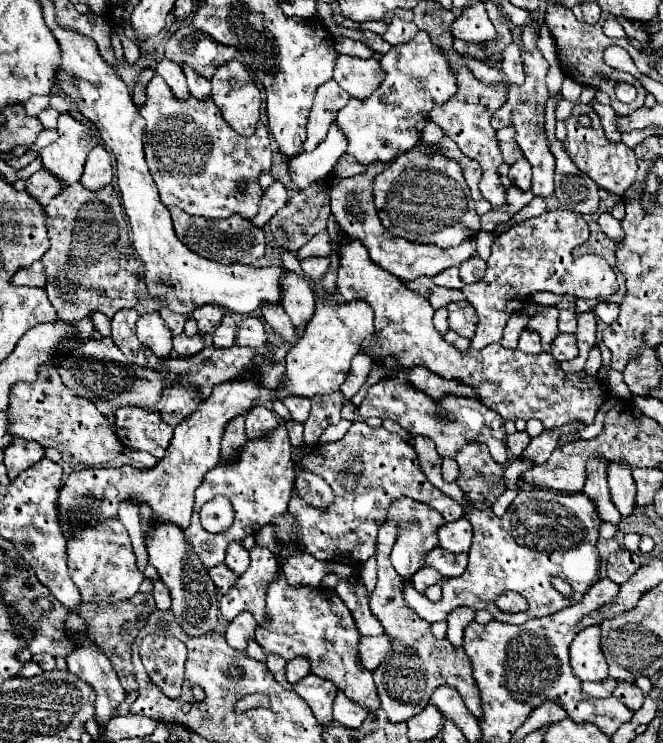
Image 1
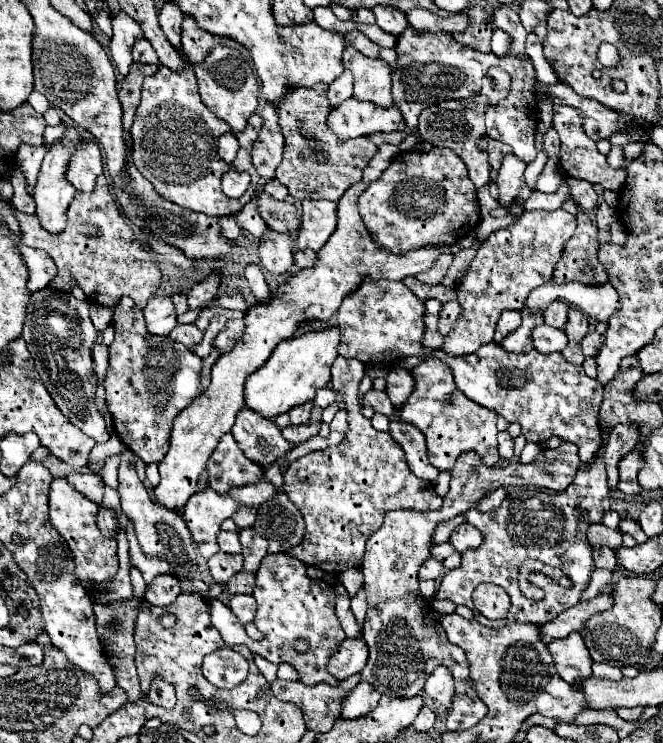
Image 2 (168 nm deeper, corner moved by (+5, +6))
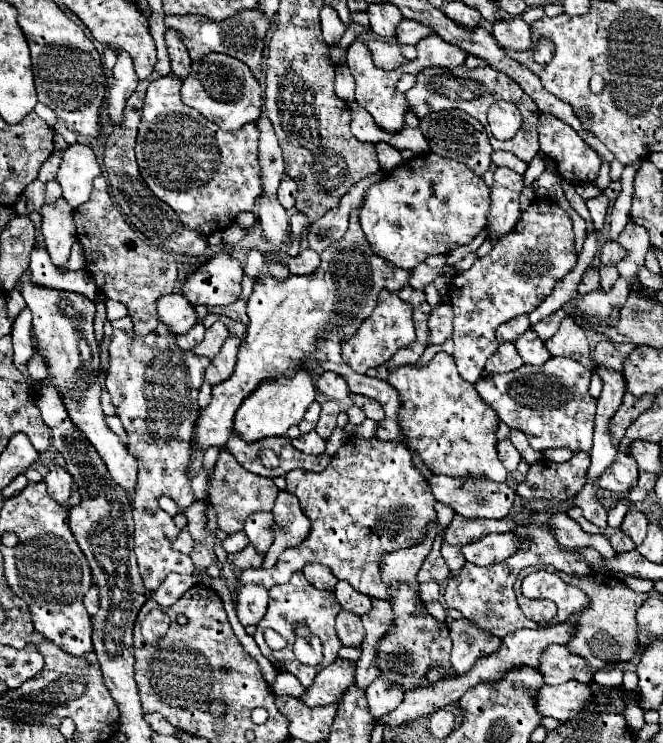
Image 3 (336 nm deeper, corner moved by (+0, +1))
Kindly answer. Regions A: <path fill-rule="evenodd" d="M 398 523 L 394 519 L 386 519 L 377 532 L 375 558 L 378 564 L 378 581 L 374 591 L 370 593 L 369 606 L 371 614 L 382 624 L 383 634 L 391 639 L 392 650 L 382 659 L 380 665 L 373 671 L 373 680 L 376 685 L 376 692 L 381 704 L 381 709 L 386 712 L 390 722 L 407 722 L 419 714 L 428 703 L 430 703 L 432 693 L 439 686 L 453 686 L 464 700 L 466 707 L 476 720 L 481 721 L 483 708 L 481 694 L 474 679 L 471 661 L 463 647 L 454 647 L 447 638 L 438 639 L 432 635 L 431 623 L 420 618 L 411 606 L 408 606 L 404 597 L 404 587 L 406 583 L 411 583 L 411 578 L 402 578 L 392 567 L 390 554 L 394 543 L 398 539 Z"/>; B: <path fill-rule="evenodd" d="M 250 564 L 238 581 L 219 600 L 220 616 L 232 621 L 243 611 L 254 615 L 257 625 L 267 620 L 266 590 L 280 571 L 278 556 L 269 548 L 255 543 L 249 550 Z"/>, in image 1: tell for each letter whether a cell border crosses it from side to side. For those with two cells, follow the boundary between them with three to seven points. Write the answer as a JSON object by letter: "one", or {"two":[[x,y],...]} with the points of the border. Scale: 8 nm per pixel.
{"A":"one","B":"one"}

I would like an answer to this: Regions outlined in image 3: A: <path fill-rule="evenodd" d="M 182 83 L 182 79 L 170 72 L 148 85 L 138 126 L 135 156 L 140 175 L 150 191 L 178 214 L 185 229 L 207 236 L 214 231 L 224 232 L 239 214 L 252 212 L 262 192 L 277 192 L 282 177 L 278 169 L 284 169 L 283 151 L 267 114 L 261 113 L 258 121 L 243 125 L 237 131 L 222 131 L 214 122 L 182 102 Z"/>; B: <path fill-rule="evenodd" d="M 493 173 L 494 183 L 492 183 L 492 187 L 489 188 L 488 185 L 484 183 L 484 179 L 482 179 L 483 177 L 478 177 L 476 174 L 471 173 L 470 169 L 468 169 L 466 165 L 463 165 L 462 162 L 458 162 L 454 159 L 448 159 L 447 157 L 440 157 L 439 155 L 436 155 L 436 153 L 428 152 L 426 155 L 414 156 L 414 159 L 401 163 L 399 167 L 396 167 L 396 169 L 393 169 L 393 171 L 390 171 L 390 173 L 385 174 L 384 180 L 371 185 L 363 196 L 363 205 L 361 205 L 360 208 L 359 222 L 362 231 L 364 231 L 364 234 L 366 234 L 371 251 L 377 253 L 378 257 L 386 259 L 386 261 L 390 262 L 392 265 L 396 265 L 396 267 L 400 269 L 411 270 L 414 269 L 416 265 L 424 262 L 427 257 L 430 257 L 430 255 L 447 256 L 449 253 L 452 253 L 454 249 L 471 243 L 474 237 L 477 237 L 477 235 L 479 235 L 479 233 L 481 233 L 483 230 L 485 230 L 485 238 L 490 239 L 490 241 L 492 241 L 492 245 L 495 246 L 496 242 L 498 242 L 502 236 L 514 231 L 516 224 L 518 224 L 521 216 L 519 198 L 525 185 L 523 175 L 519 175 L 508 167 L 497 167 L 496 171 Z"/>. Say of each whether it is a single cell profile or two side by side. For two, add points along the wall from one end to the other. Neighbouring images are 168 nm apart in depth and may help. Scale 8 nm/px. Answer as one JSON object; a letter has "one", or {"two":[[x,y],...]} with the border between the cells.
{"A":{"two":[[255,122],[259,130],[257,156],[260,168],[261,189],[263,191]]},"B":{"two":[[490,188],[488,191],[489,210],[485,220],[485,229]]}}

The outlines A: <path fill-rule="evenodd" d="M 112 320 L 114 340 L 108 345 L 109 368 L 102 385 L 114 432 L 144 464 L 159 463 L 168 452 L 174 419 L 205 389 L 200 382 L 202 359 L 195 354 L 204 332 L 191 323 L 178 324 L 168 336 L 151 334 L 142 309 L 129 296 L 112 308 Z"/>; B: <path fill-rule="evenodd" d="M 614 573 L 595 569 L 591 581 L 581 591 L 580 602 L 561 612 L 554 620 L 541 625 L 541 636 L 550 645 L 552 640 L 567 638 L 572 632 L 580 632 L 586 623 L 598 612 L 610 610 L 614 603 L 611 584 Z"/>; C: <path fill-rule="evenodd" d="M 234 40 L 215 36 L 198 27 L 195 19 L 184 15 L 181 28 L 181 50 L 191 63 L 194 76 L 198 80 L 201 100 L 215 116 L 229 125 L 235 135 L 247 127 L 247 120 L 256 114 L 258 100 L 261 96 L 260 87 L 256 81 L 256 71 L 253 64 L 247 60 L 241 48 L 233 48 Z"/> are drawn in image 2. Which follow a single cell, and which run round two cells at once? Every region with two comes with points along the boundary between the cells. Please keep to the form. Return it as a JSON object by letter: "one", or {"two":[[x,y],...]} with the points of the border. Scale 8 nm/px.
{"A":{"two":[[168,334],[181,343],[194,351]]},"B":{"two":[[610,588],[587,601],[580,602]]},"C":{"two":[[232,48],[227,45],[215,45],[203,60],[192,65]]}}

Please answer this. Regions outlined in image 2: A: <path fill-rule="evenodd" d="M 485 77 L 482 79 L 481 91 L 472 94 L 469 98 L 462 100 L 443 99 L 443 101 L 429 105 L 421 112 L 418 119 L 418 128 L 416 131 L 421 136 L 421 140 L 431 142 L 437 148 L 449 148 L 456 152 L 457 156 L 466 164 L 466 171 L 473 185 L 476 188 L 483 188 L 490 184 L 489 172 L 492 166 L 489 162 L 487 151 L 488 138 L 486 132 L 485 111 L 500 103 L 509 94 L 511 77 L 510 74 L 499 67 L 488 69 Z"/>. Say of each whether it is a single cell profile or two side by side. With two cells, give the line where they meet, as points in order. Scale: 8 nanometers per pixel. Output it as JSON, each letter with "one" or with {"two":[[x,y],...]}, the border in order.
{"A":"one"}

